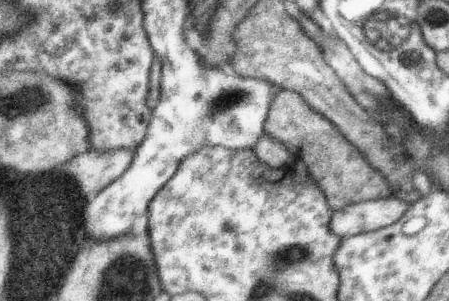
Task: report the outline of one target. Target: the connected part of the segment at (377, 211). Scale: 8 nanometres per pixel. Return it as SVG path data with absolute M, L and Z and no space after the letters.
M397 195L350 204L333 210L329 228L341 238L375 232L396 223L409 206L408 200Z

